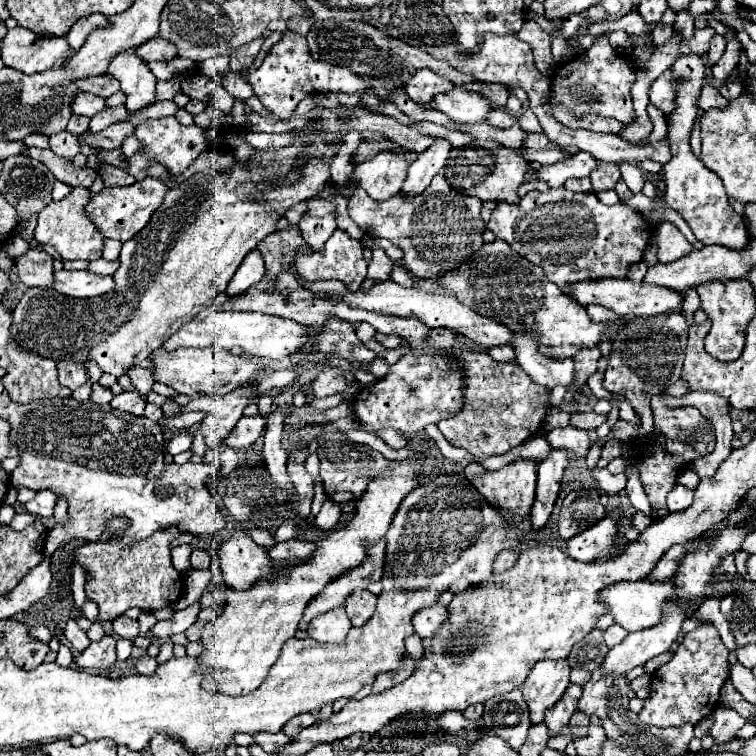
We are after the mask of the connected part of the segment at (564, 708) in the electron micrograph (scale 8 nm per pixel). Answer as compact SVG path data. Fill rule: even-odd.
M570 684L568 690L564 692L564 696L552 708L548 708L546 726L548 726L550 734L554 734L554 732L558 732L558 730L568 726L570 716L574 714L580 696L582 696L582 686L580 684Z

